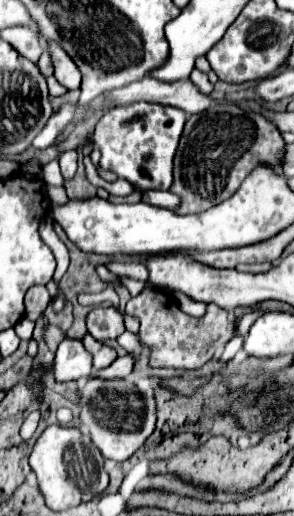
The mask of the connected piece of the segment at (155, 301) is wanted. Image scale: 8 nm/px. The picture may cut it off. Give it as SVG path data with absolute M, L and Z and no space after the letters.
M144 290L140 296L132 298L126 304L126 314L140 318L140 340L142 344L150 346L150 366L164 366L164 368L200 368L204 366L214 354L224 350L228 340L236 334L236 322L216 304L208 304L204 316L194 318L184 314L176 298L172 294L164 294L160 290Z

